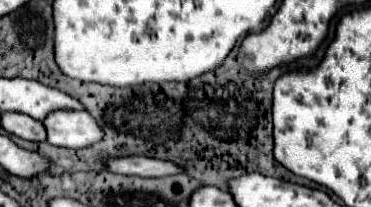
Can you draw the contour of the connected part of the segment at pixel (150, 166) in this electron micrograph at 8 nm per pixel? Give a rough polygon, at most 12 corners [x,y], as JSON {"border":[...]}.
{"border":[[141,155],[103,161],[111,173],[165,177],[183,173],[169,161]]}

